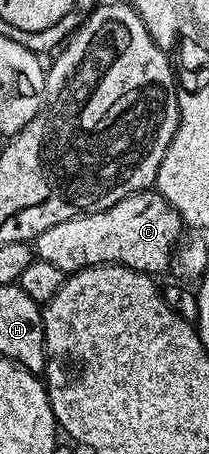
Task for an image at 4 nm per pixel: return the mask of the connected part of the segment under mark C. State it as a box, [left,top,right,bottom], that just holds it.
[32,189,184,277]

